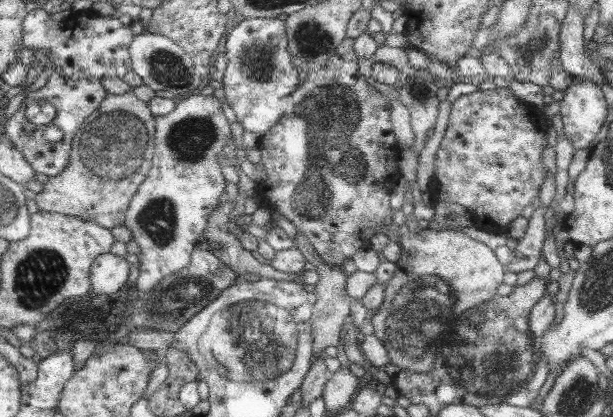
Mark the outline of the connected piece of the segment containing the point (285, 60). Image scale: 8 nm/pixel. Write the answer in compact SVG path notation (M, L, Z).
M251 18L236 21L224 47L228 58L222 83L228 104L244 130L264 135L284 116L285 97L293 94L299 82L299 69L289 50L288 23L278 18Z

